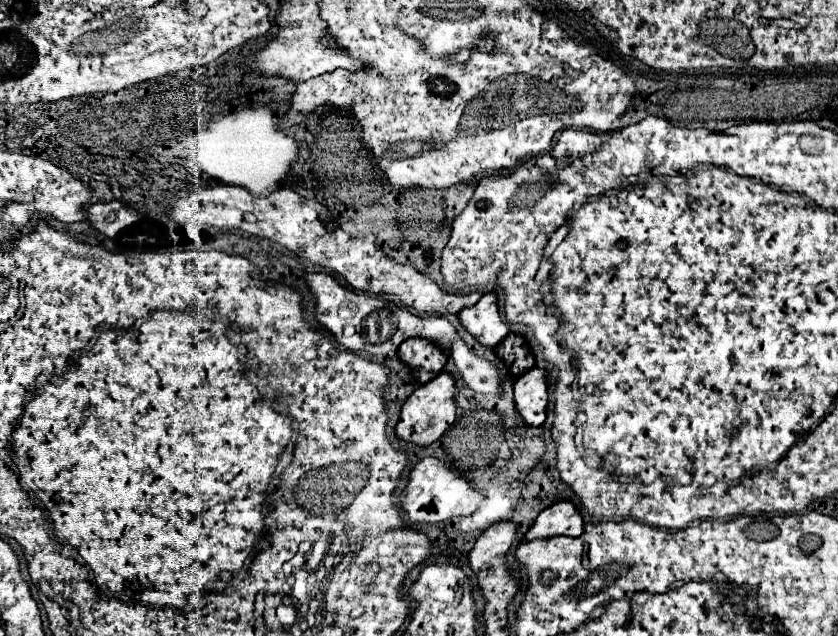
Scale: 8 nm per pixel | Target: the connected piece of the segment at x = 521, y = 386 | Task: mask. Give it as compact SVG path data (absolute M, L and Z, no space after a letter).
M531 368L515 382L515 408L529 426L541 426L547 418L547 372Z

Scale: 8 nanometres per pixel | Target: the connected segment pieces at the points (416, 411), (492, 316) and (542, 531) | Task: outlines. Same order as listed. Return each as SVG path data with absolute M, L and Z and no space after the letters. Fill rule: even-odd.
M439 372L433 380L427 384L419 384L417 390L407 398L401 410L399 424L395 428L397 438L405 442L413 442L419 446L429 446L433 444L453 422L455 422L455 402L453 402L453 392L455 392L455 378L449 372Z
M495 292L485 294L475 306L461 310L459 318L483 346L497 346L509 334L509 326L501 320Z
M561 500L545 508L531 530L525 534L525 540L549 538L549 536L581 536L583 534L583 516L571 500Z

